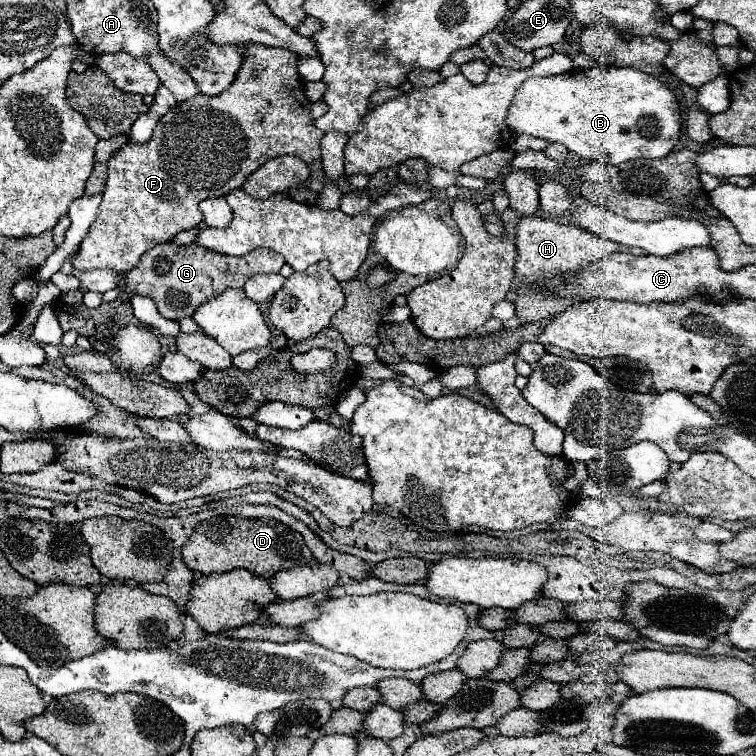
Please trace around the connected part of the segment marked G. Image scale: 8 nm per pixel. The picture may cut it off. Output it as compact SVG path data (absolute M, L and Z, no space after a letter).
M164 243L142 255L140 263L124 275L124 285L134 295L146 295L154 299L158 313L164 319L178 321L182 317L192 317L202 303L218 297L228 287L244 287L252 275L278 273L282 265L284 257L270 249L254 249L242 257L232 257L202 249L200 245L176 247L172 243Z

